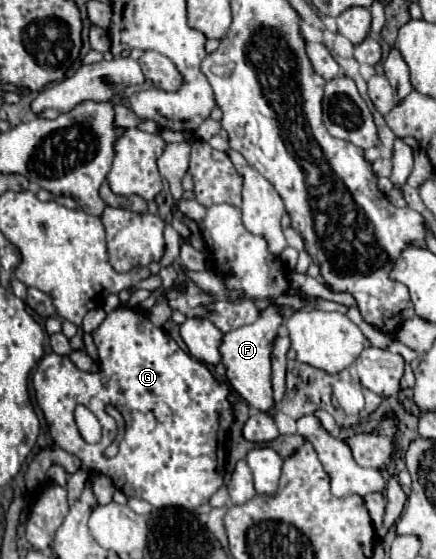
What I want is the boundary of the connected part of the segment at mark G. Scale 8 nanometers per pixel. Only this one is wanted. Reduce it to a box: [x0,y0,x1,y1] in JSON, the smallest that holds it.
[32,307,232,511]

